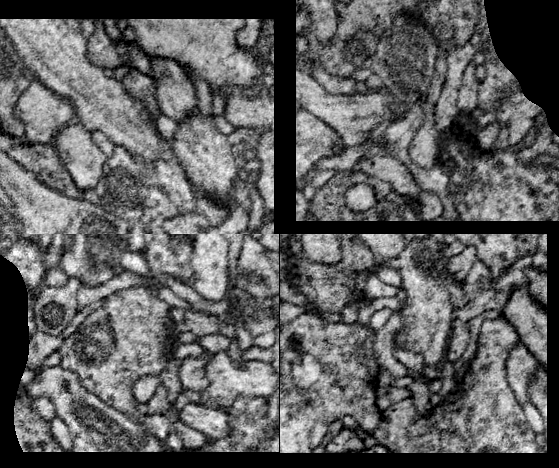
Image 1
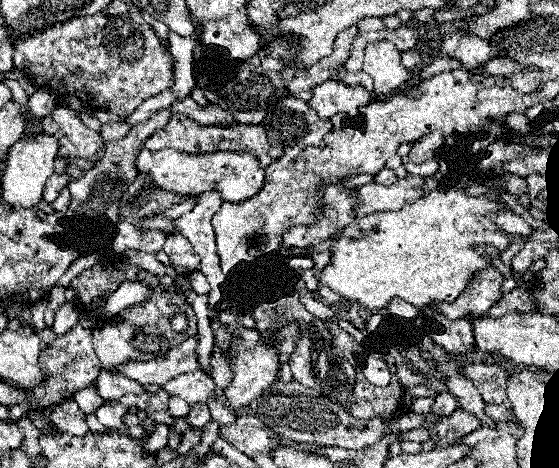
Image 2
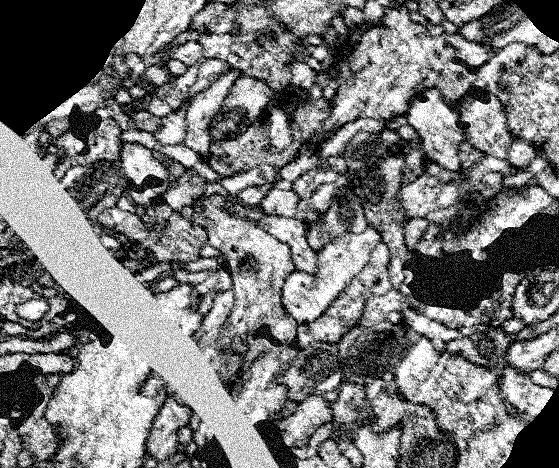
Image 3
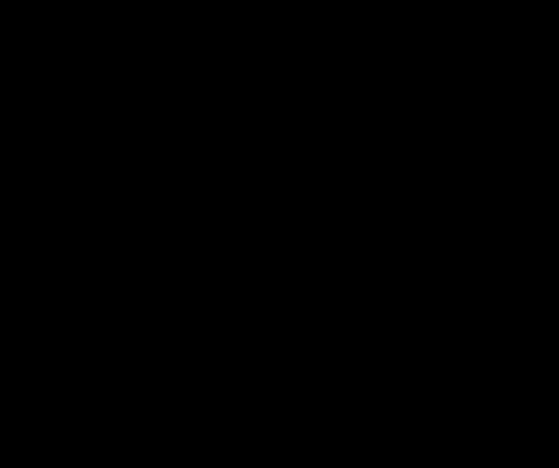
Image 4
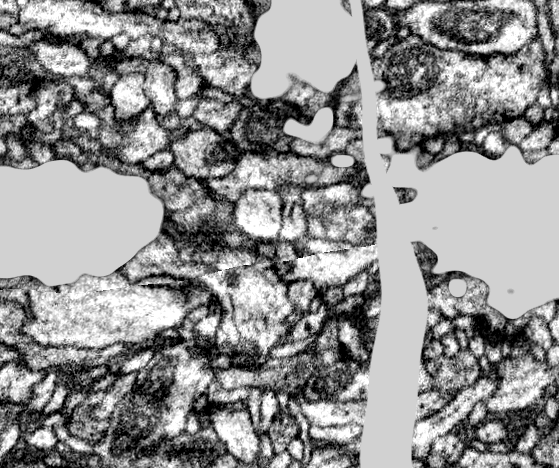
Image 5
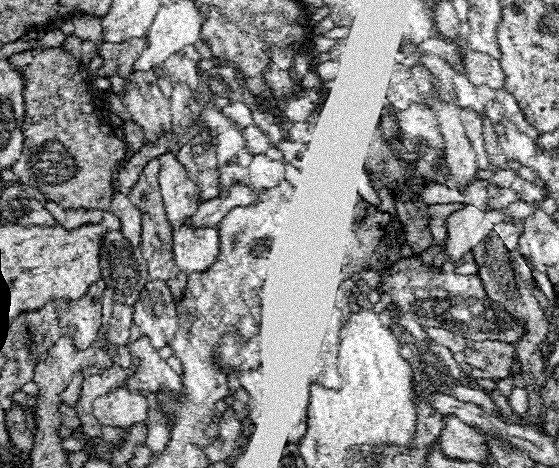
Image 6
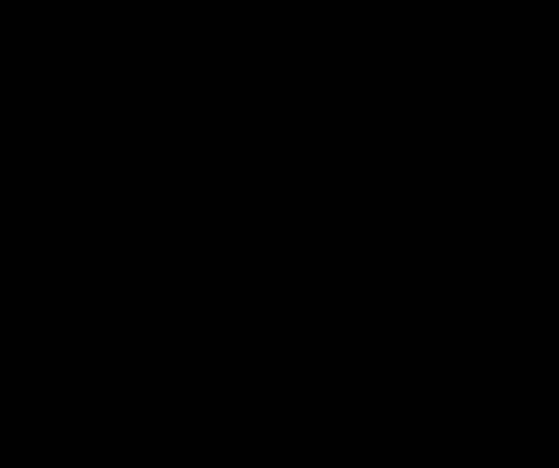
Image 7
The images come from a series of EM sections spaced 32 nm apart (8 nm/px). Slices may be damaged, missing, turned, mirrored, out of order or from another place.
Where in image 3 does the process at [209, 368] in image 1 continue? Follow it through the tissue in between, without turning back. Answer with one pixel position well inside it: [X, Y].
[434, 118]

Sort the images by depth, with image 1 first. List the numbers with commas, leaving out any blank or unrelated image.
1, 2, 3, 6, 5

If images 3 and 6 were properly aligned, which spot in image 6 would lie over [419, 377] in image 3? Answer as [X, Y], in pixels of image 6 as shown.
[75, 270]

